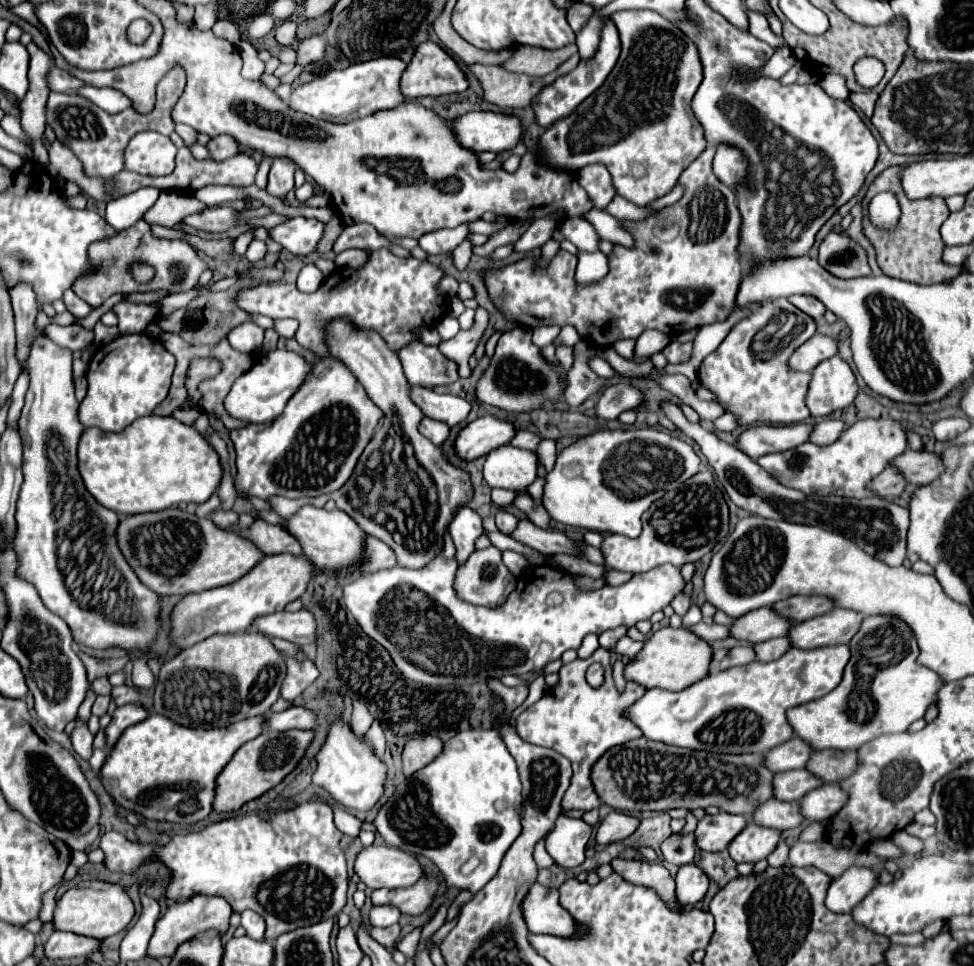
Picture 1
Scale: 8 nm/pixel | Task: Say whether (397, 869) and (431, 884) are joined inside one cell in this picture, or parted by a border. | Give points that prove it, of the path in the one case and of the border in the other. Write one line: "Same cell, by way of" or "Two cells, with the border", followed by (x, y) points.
Two cells, with the border (373, 890), (382, 889), (383, 887), (387, 889), (412, 887), (424, 875)

